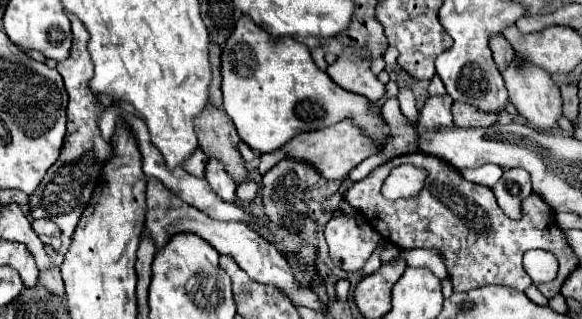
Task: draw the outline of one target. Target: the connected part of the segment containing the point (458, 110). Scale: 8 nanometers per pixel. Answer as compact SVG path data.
M459 101L453 103L451 113L453 113L453 125L457 127L489 127L497 121L497 115L479 113L477 109L471 109L471 105L463 105Z

